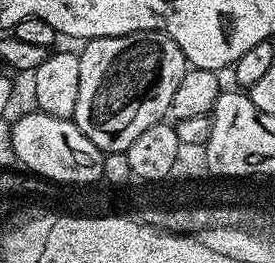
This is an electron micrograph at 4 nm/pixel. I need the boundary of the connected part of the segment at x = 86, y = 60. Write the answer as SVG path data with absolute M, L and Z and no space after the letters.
M137 31L120 37L100 37L88 39L81 44L82 51L77 52L80 61L80 94L76 97L76 109L72 116L74 123L103 153L111 151L125 152L148 125L163 122L170 115L172 96L184 81L188 64L180 45L172 41L162 31Z

